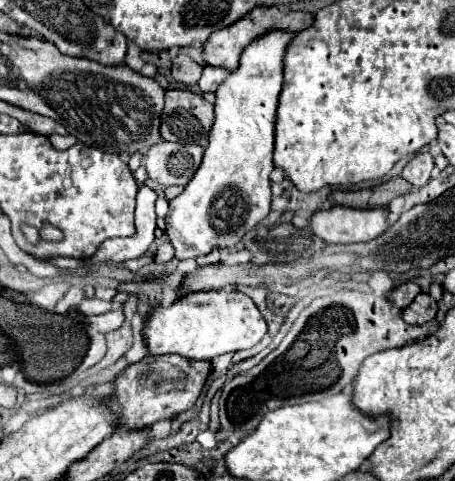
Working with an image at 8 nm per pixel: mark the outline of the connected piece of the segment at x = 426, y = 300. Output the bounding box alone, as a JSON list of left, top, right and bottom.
[402,293,438,325]

